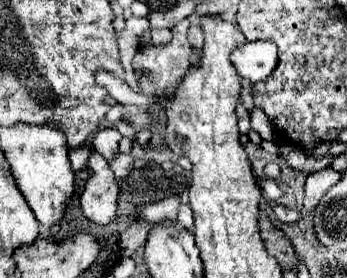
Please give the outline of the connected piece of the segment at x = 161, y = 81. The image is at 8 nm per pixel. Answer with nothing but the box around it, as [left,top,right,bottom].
[134,19,192,95]

